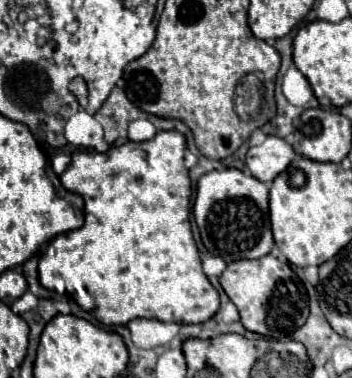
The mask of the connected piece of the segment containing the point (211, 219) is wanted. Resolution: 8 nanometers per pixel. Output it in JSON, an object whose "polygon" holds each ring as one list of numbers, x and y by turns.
{"polygon":[[237,168,213,170,213,172,207,172,207,174,203,174,199,178,197,198,195,198,195,204,193,204,193,214,195,214,195,222,199,226,201,240,203,240,205,248,211,254,221,256,227,264,235,262,235,260,243,260,243,258,261,258,261,256,269,254,271,248,273,248,273,234,271,234,271,222,269,222,269,190,267,190,267,184,259,182,251,174,245,174,245,172,237,170]]}

